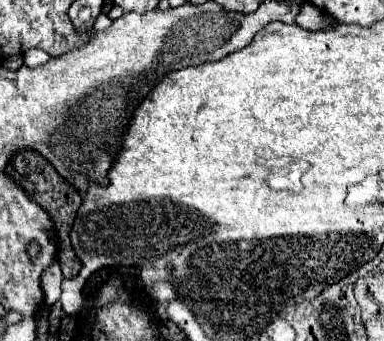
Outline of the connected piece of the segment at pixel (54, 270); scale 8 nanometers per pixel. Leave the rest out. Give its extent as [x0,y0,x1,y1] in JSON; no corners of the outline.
[41,263,63,307]

